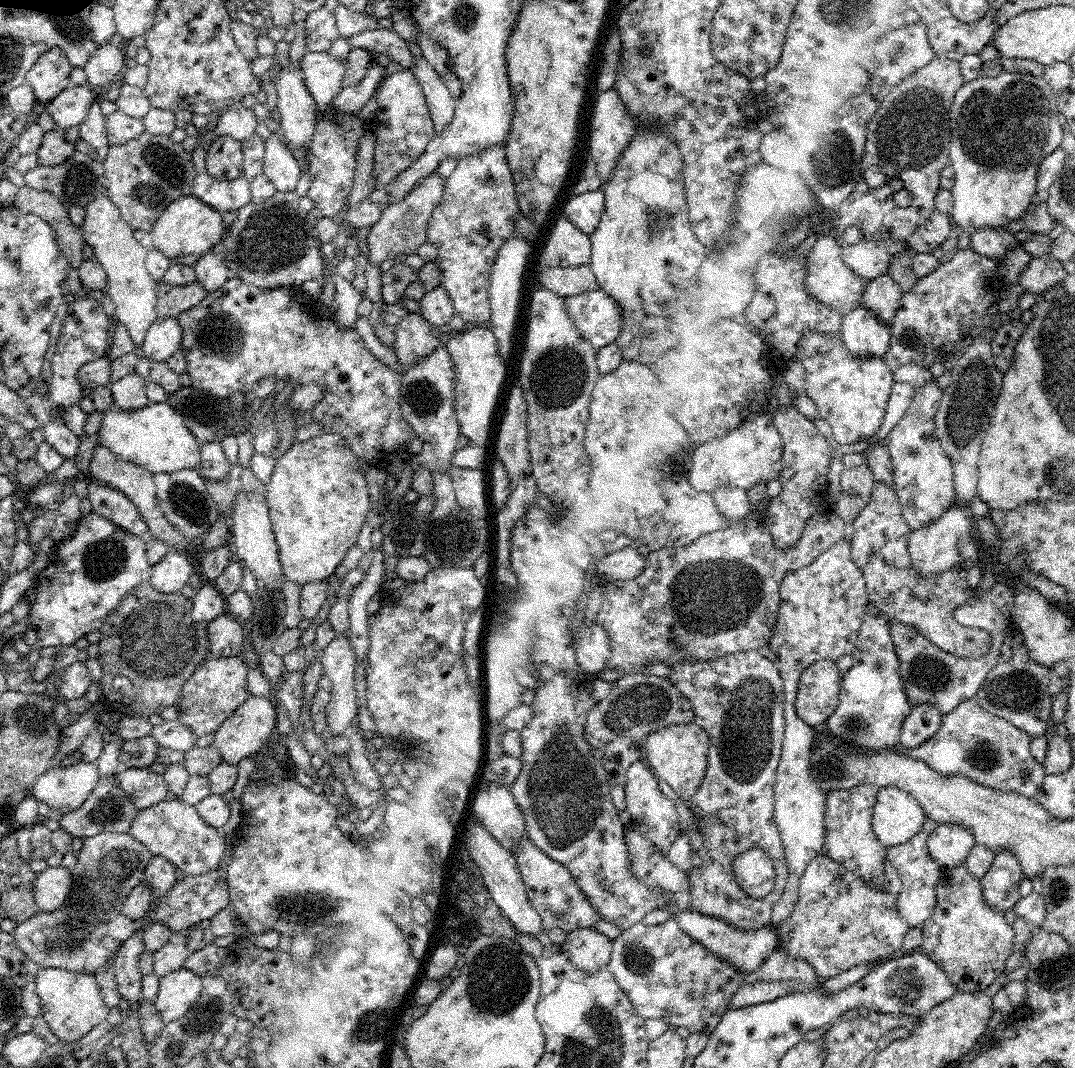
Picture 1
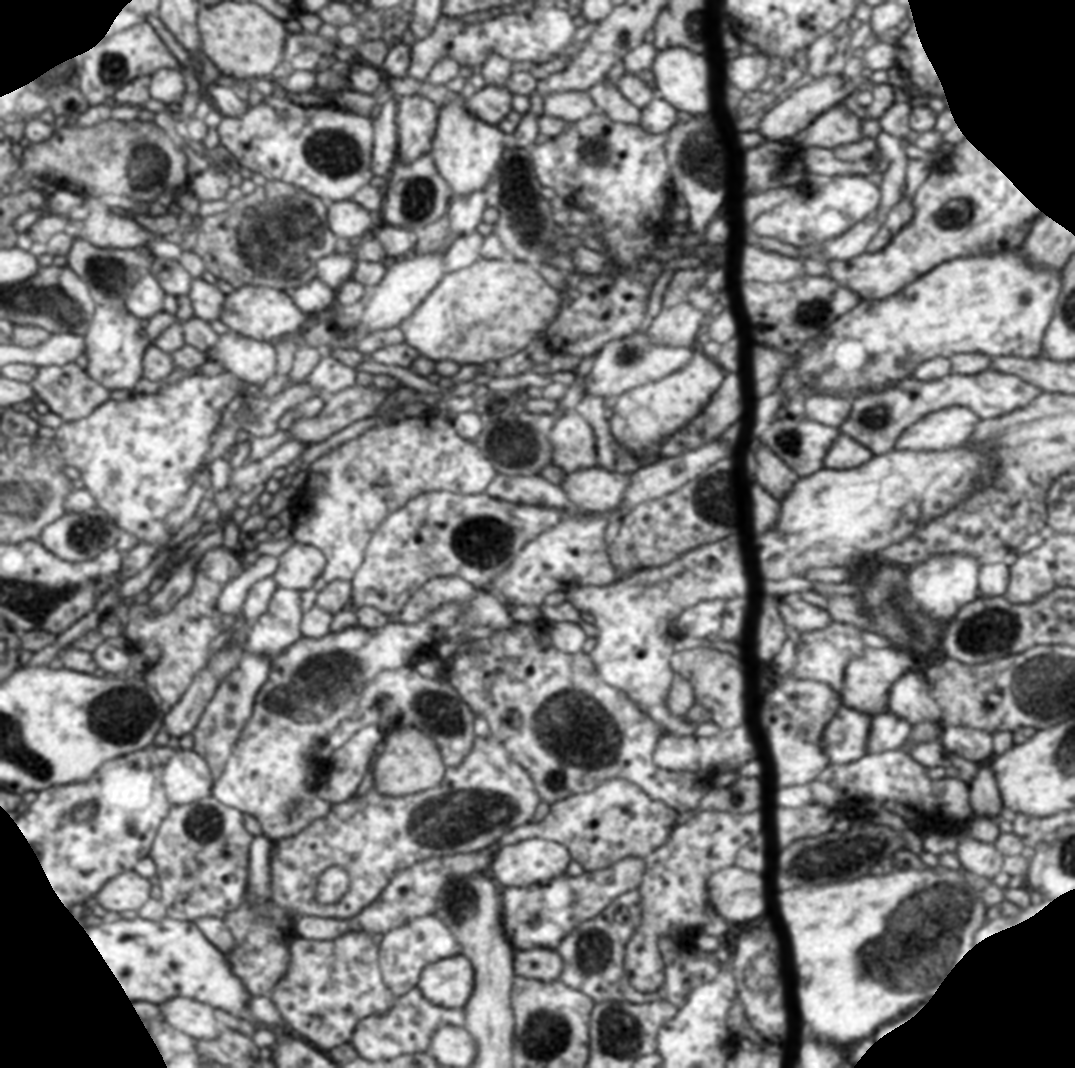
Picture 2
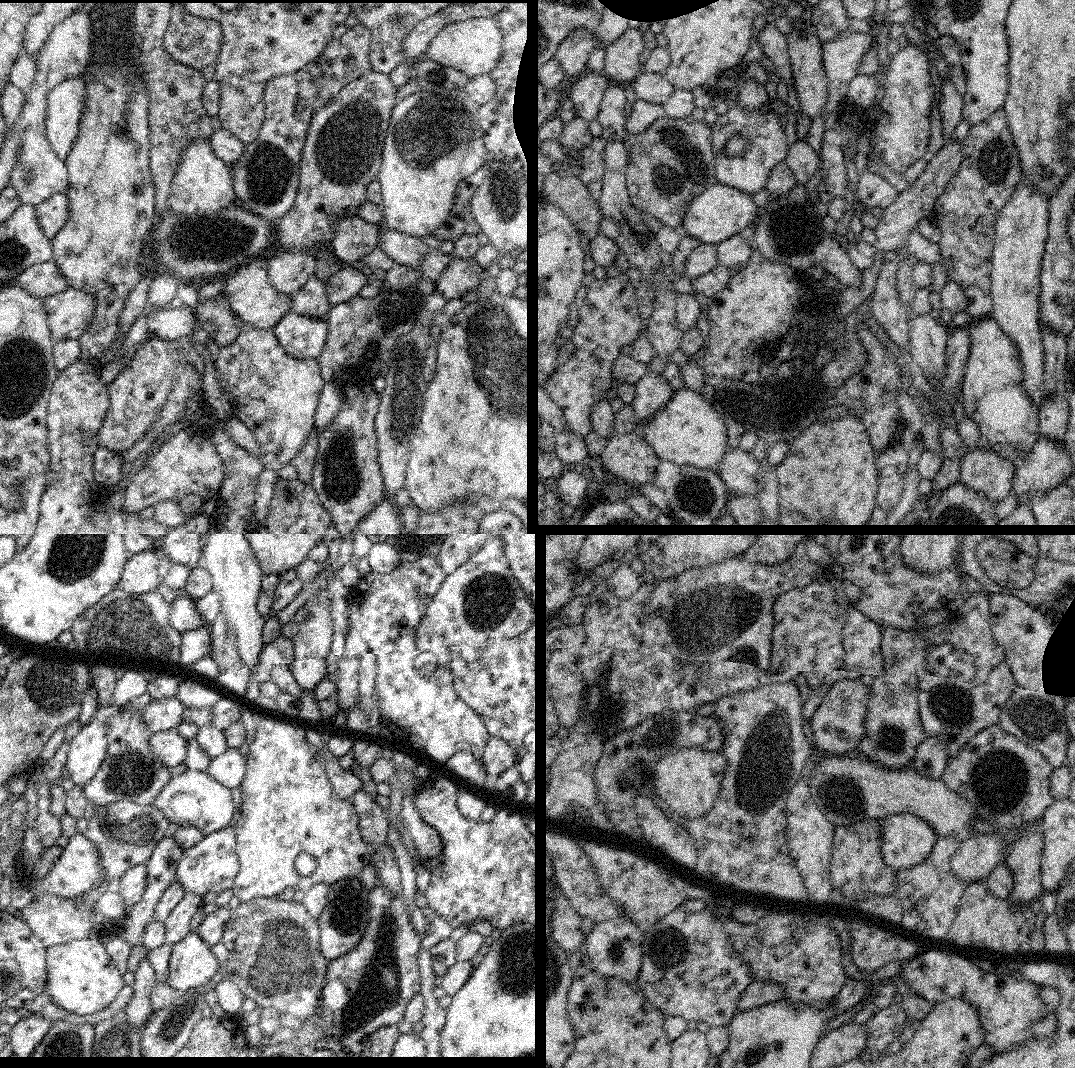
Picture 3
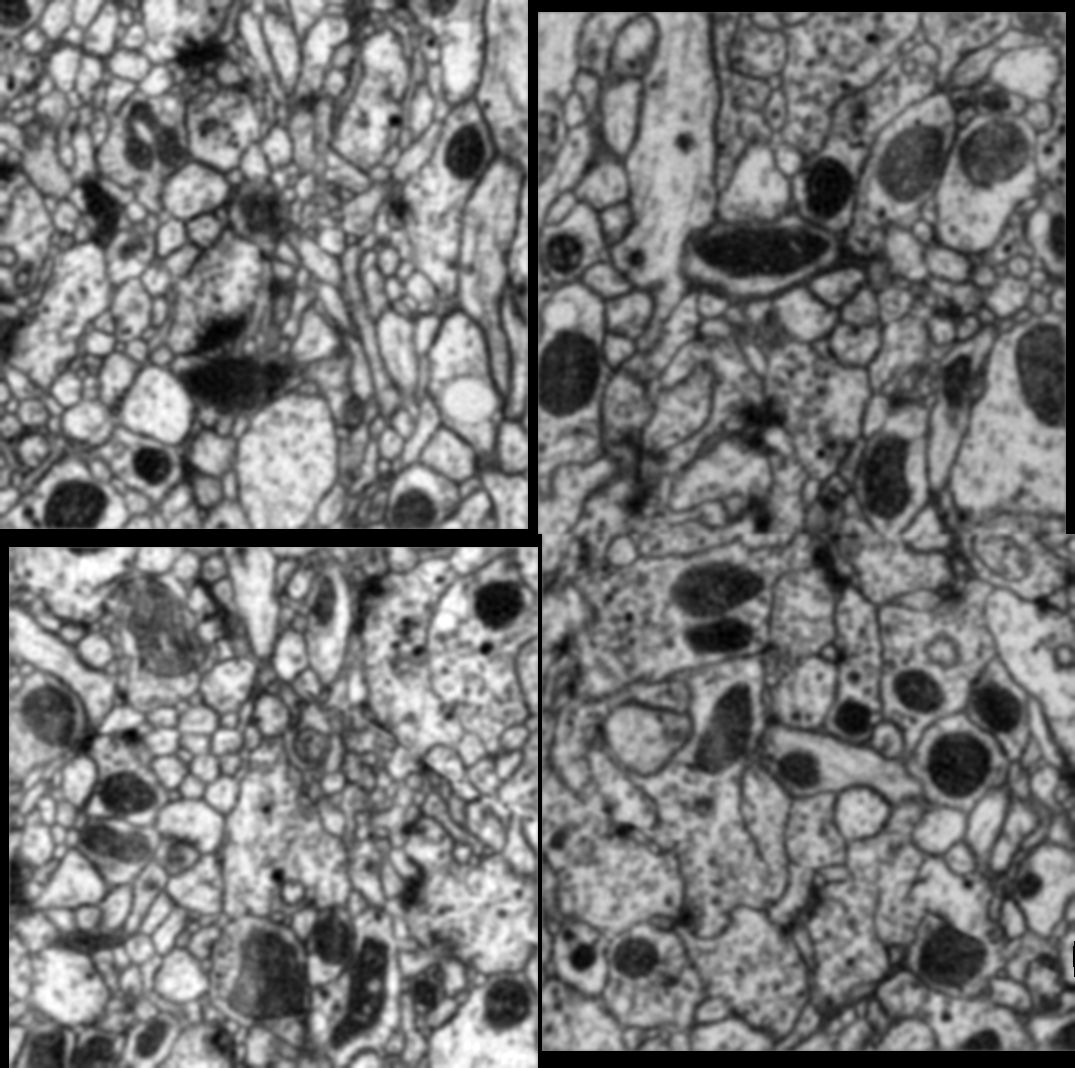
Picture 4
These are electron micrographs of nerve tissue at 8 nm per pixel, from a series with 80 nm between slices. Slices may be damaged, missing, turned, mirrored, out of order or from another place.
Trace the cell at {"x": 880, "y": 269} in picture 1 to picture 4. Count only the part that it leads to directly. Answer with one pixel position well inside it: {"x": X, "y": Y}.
{"x": 835, "y": 287}

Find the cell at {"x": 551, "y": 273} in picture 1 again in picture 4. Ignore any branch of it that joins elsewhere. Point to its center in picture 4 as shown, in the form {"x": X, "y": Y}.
{"x": 605, "y": 279}

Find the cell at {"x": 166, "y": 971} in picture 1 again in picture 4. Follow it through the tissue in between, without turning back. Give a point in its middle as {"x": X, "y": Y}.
{"x": 166, "y": 936}

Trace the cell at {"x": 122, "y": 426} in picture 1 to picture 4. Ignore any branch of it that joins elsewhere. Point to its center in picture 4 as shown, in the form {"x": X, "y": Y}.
{"x": 158, "y": 406}

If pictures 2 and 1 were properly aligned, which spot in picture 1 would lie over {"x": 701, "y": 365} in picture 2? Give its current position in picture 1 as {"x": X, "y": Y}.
{"x": 465, "y": 345}

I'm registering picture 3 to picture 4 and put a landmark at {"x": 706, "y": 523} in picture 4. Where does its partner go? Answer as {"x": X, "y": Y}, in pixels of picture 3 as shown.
{"x": 160, "y": 520}

